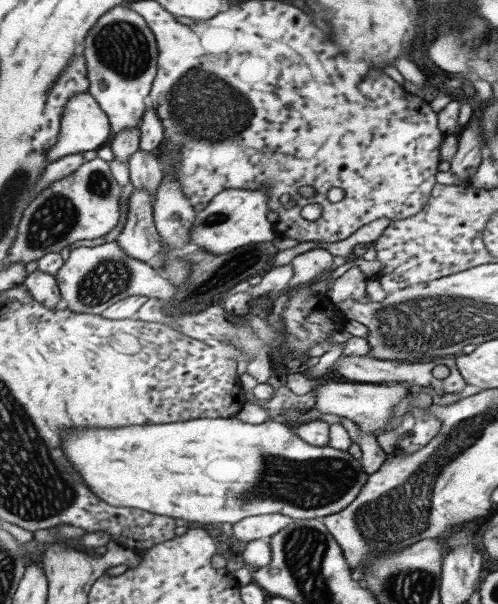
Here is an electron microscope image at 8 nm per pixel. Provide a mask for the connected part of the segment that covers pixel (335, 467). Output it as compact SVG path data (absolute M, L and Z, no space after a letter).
M235 418L187 420L183 422L171 422L169 424L151 424L151 426L137 426L137 428L115 428L115 430L85 430L85 432L71 432L63 438L63 450L73 468L77 468L79 477L85 480L85 484L91 488L91 492L101 498L104 503L111 506L129 506L129 508L141 508L147 512L181 518L186 522L200 522L200 524L213 524L214 522L227 522L235 524L247 516L259 514L283 514L292 519L318 519L332 515L345 508L359 492L361 486L366 484L368 475L361 468L358 455L353 457L351 453L343 449L335 449L329 445L317 446L305 443L301 437L297 437L292 427L285 422L266 420L262 423L245 423Z

